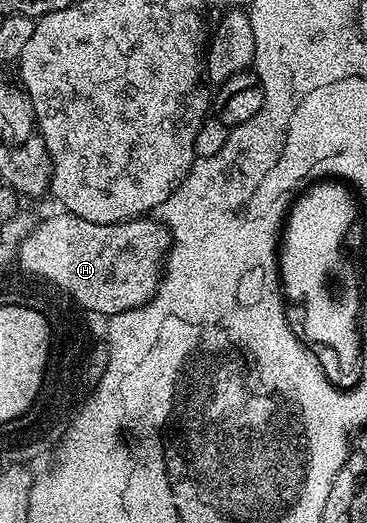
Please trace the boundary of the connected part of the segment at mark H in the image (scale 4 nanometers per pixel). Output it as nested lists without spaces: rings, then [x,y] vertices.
[[[58,210],[58,213],[47,215],[46,218],[50,224],[42,224],[38,227],[38,232],[28,234],[22,239],[21,244],[17,249],[21,253],[21,258],[25,263],[26,268],[32,269],[34,272],[44,272],[46,276],[50,276],[50,280],[58,281],[62,284],[62,288],[69,289],[73,296],[79,296],[81,300],[93,300],[95,302],[113,302],[115,300],[125,299],[131,296],[133,299],[139,300],[142,296],[146,296],[150,292],[150,288],[154,288],[154,277],[161,276],[164,271],[164,261],[166,254],[170,250],[170,234],[165,224],[159,222],[154,218],[139,218],[137,220],[125,220],[119,224],[82,224],[84,218],[74,216],[71,212],[65,210]]]

